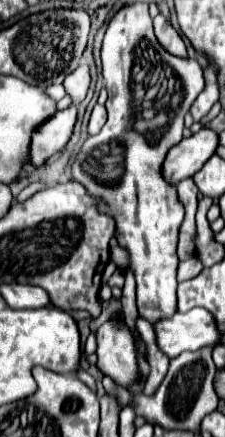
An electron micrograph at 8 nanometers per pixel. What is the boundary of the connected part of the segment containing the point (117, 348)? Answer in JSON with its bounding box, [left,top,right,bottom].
[96,321,144,387]

